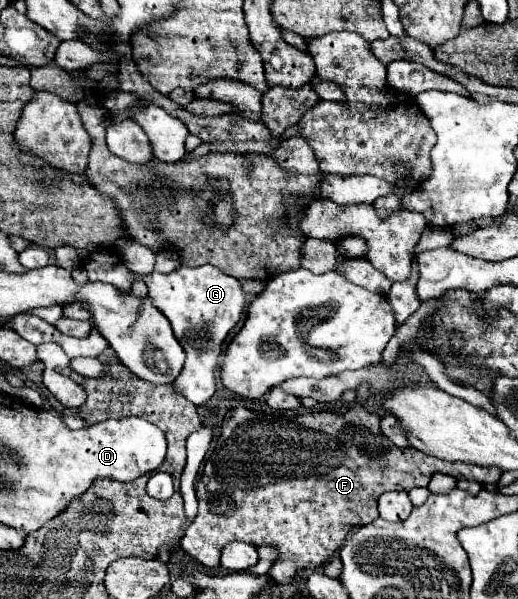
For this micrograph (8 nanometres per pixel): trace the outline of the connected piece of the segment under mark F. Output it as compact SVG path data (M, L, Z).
M362 385L362 389L358 389L358 395L356 395L356 401L352 407L338 407L334 411L320 411L320 413L298 413L294 417L284 417L280 413L266 413L266 411L252 411L252 409L246 409L246 407L236 407L236 409L230 409L224 417L224 425L222 425L222 433L216 441L216 447L212 451L212 455L208 457L204 469L202 469L202 475L198 479L198 485L196 485L196 497L198 497L198 515L196 519L188 525L188 535L182 537L180 541L180 547L192 557L196 559L200 565L204 567L220 567L220 551L226 543L230 541L244 541L244 543L252 543L252 545L274 545L278 547L280 551L280 559L274 563L274 567L270 569L270 575L276 583L288 583L298 569L318 569L320 565L326 563L328 557L334 555L336 549L342 547L344 543L344 537L348 535L348 531L352 527L358 527L358 525L364 525L364 523L370 523L374 519L378 519L378 509L376 509L376 499L378 495L386 493L386 491L410 491L412 487L428 487L430 479L434 473L446 473L446 475L452 475L452 477L466 477L466 479L474 479L478 483L498 483L500 475L496 469L482 469L478 465L462 465L462 463L448 463L448 461L438 461L436 457L430 457L430 455L424 455L420 453L418 449L414 447L406 447L406 449L400 449L396 445L392 445L388 441L388 437L380 431L380 417L376 413L370 413L362 403L370 399L370 391Z

